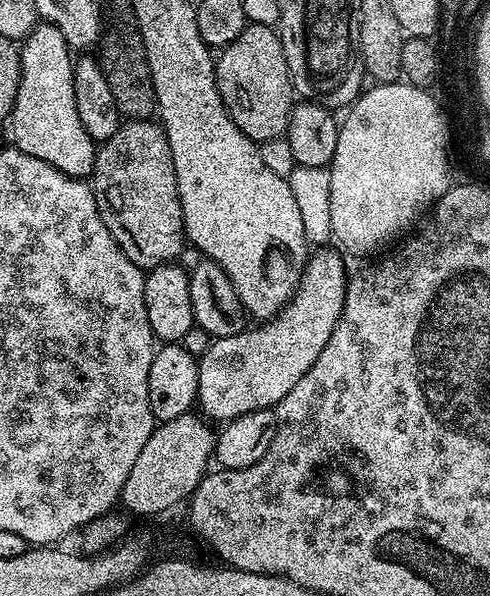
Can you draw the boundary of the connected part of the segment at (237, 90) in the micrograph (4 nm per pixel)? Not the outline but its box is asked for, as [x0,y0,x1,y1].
[214,22,296,145]

